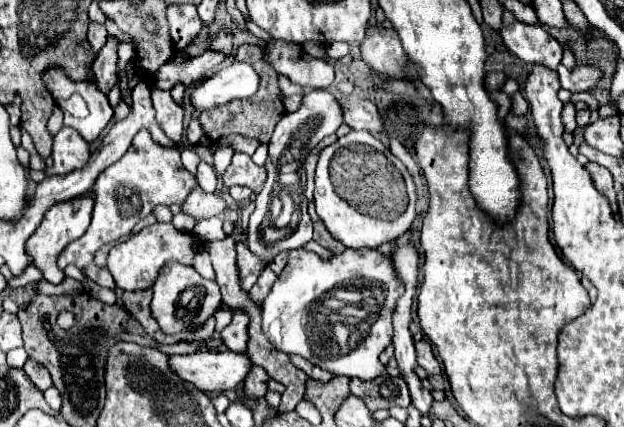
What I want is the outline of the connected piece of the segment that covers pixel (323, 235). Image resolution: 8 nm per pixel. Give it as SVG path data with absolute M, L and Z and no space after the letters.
M317 222L315 224L315 234L313 234L313 240L317 240L321 246L325 246L327 250L331 250L333 254L341 254L345 250L345 246L341 246L341 242L337 242L329 230L325 230L325 224L323 222Z

